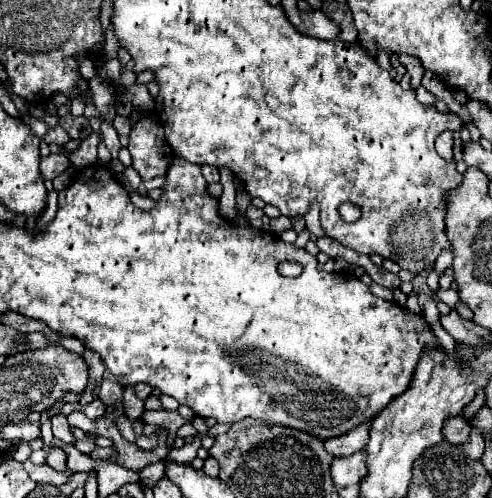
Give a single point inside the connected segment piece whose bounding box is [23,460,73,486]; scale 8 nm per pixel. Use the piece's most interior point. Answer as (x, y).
(44, 473)

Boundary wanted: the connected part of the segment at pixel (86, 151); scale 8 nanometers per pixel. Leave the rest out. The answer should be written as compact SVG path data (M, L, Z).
M91 132L91 136L87 136L87 140L81 142L79 150L75 150L69 160L73 166L79 166L81 168L81 162L83 164L93 164L97 160L97 146L99 146L101 138L97 132Z

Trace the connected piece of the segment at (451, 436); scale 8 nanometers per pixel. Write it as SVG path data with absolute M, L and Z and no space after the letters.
M461 416L447 420L447 424L443 426L445 440L451 444L457 444L457 446L463 446L469 440L469 434L471 434L471 426Z

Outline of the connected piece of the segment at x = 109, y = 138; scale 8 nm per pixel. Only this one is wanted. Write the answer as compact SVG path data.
M103 122L103 124L101 124L101 136L103 136L103 142L105 142L107 150L111 152L111 156L117 158L117 152L119 152L119 148L121 148L121 144L119 144L119 134L117 134L117 130L113 128L111 122Z

